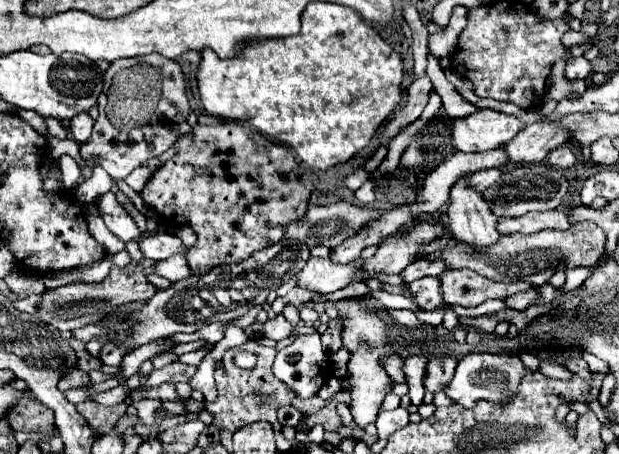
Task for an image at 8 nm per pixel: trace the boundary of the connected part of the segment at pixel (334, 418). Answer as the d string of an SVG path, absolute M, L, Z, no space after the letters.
M326 400L326 404L318 412L306 416L308 426L314 426L316 422L320 422L320 424L328 422L328 426L326 426L328 430L338 430L340 428L340 416L336 414L336 402L334 400Z

